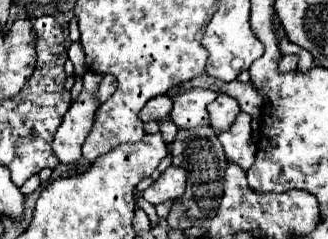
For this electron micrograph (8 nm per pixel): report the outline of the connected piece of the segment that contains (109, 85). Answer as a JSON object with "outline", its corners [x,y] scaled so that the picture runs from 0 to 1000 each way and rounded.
{"outline":[[[320,310],[314,318],[314,343],[302,360],[302,427],[320,427],[345,385],[357,377],[357,351],[351,351],[351,318],[338,310]]]}

